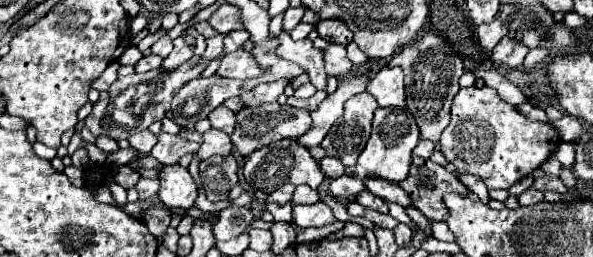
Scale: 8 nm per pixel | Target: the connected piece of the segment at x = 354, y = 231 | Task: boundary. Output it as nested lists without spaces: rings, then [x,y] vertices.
[[[348,221],[348,223],[344,225],[344,229],[340,229],[340,231],[332,233],[332,235],[328,235],[326,239],[328,239],[328,241],[334,241],[334,239],[344,239],[344,237],[362,237],[362,235],[364,235],[364,227],[360,227],[358,223]]]

